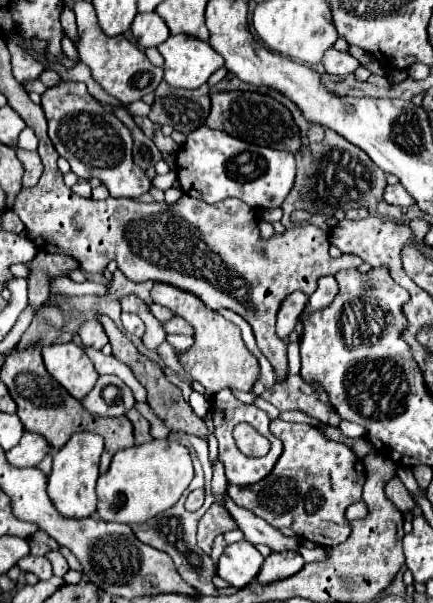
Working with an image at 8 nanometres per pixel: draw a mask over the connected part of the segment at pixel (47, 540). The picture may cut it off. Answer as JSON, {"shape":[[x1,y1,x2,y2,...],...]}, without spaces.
{"shape":[[37,530,29,538,29,546,31,546,31,556,45,556,49,550,59,550,59,544,51,536,47,536,43,530]]}

